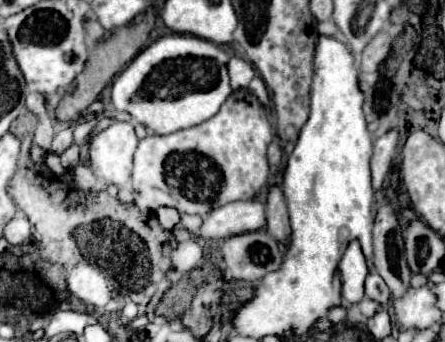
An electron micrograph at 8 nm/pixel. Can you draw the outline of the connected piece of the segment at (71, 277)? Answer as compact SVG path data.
M79 263L73 267L67 275L67 287L85 305L105 307L111 301L111 287L103 273L93 265Z

